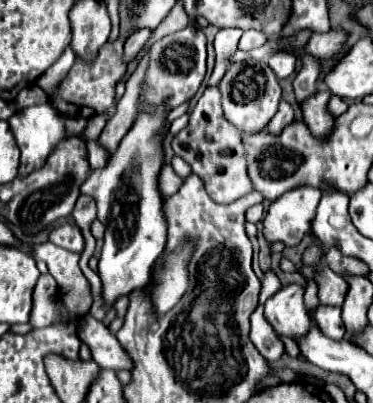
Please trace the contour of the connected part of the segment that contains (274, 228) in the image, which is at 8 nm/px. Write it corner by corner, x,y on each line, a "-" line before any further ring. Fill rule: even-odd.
300,185
278,199
270,201
268,215
264,219
264,235
270,243
282,241
292,247
302,241
310,231
310,221
314,219
320,201
320,191
312,185

